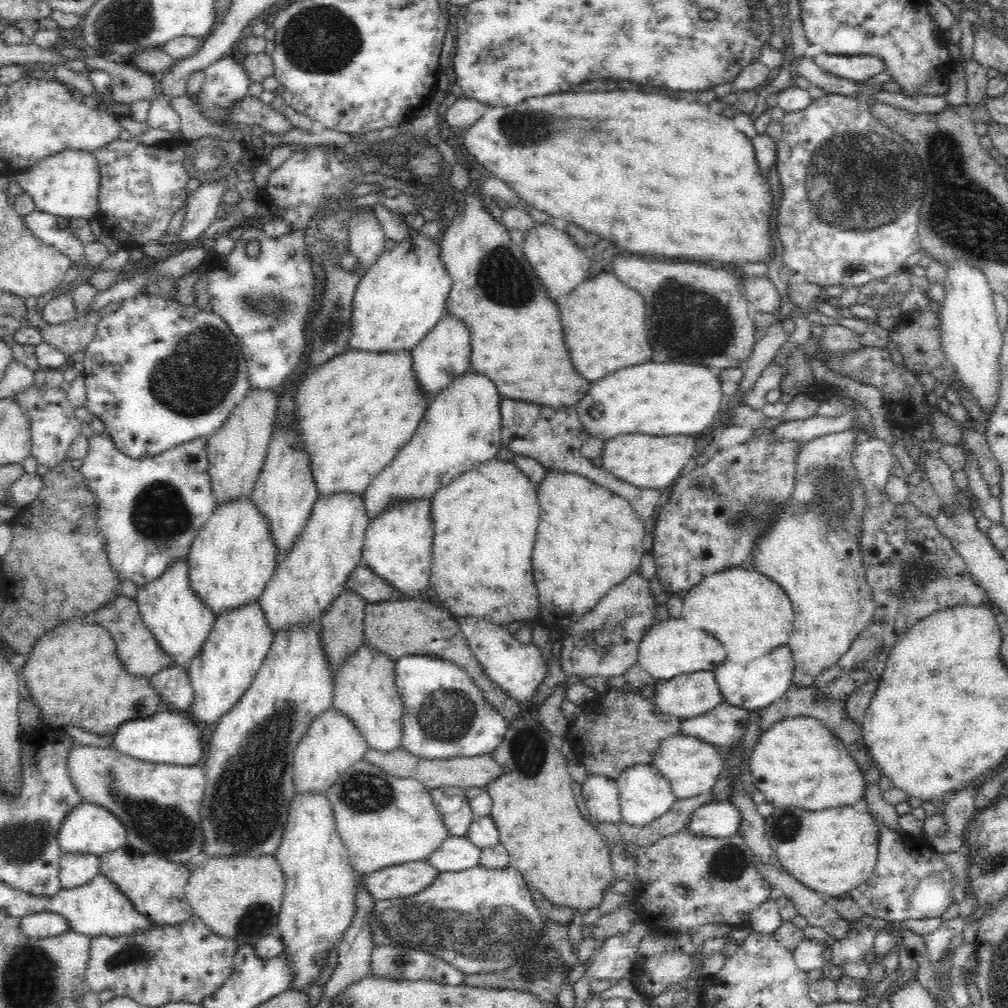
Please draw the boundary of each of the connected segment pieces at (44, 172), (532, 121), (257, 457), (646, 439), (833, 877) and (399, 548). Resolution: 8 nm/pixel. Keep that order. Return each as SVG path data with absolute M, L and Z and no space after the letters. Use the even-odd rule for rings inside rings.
M67 150L54 156L43 158L38 164L10 174L10 178L21 186L24 193L28 193L35 202L35 207L49 215L62 216L62 218L97 217L100 167L94 153L86 151Z
M576 89L552 95L530 97L511 107L489 106L474 124L470 124L463 130L462 145L466 153L470 154L489 173L504 181L524 203L556 217L562 224L571 223L581 226L587 232L592 232L601 239L610 241L624 252L666 256L666 258L676 258L680 262L718 260L718 262L730 262L730 264L740 264L740 266L746 262L758 262L758 260L765 263L774 251L770 240L772 195L770 195L770 188L766 185L764 175L758 169L754 147L750 139L736 129L731 113L714 114L710 112L707 104L700 104L694 100L682 100L682 97L678 96L670 98L670 96L676 95L658 96L658 94L644 94L644 92L632 92L632 90L586 92L586 89Z
M251 388L241 403L235 406L227 422L206 438L209 464L207 473L217 506L246 500L252 494L267 455L278 403L275 390Z
M627 434L604 441L602 467L625 483L636 488L660 489L674 484L694 462L700 452L693 435L650 436Z
M859 806L826 808L820 811L800 810L800 808L774 808L774 812L765 818L766 835L772 850L776 853L784 871L796 881L813 891L843 898L862 884L872 874L878 855L879 832L874 817L868 810Z
M431 499L416 500L416 502L396 503L384 509L366 528L363 542L363 560L365 566L374 571L384 583L400 591L400 599L414 600L422 598L430 587L431 558L432 558L432 517L430 517Z

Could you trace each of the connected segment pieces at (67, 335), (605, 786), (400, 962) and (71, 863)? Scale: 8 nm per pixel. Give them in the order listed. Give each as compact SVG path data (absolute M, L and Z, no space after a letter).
M94 311L58 324L48 324L46 328L41 329L43 341L55 346L66 356L85 351L96 334L100 319L98 311Z
M588 776L580 787L592 820L600 824L614 825L622 822L615 780L610 780L606 776Z
M378 945L371 954L371 972L393 980L436 980L457 986L465 974L429 952L400 945Z
M62 853L59 879L62 889L76 888L99 874L99 855Z

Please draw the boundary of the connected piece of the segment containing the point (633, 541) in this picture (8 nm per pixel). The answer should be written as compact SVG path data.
M547 471L546 476L537 486L537 503L541 506L540 526L538 526L538 540L536 540L536 544L534 544L534 552L532 552L532 570L534 570L532 574L534 574L534 582L536 583L536 590L538 591L538 610L540 609L540 618L542 618L545 628L551 630L550 626L553 626L556 632L562 632L568 624L576 622L576 620L581 616L590 612L611 588L614 588L616 584L620 584L624 578L628 578L632 572L639 568L640 561L643 560L647 552L643 545L646 531L643 520L634 512L630 503L628 503L624 498L609 492L609 490L593 483L590 479L574 473Z

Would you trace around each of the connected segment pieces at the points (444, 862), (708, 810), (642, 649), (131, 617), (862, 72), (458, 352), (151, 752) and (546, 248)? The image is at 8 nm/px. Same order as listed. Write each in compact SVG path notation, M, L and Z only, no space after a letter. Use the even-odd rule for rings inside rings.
M449 836L426 861L440 871L458 872L479 864L480 852L469 840L460 836Z
M712 801L696 808L684 826L697 838L725 838L737 835L740 811L730 801Z
M672 618L654 624L639 644L638 668L644 669L655 680L668 680L679 674L696 671L713 671L726 661L722 643L707 632L693 629L685 618Z
M120 592L110 604L104 604L92 615L94 615L92 622L104 627L112 635L114 645L116 645L116 656L120 659L126 673L139 677L151 677L167 666L172 667L172 657L160 650L160 645L156 643L154 635L144 625L135 598L126 597Z
M823 51L814 56L813 61L828 74L855 83L864 82L864 80L872 78L875 74L885 71L884 61L880 57L870 55L846 56L840 53L828 54Z
M445 313L430 332L413 348L412 375L420 391L430 398L442 392L456 377L470 369L471 349L470 331L464 321Z
M169 709L155 713L149 718L122 723L112 739L118 752L131 756L133 759L153 764L191 766L203 762L207 746L202 743L202 732L197 725L193 720L184 718L180 711Z
M536 224L535 228L532 228L525 235L522 253L525 260L532 265L532 270L536 271L536 277L541 281L549 298L552 300L563 299L564 296L570 295L570 292L574 292L582 282L587 280L590 257L583 252L577 243L573 242L562 224Z

